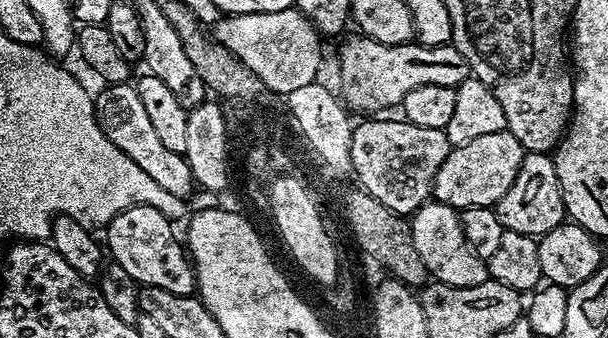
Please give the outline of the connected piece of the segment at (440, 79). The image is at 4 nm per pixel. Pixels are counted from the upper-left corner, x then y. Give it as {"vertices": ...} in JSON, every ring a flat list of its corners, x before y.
{"vertices":[[354,34,339,48,339,80,343,83,341,100,352,113,379,114,382,108,391,108,402,105,405,94,409,90,417,90,417,86,449,86,458,88,461,81,468,79,469,69,467,59,455,49,452,43,441,46,425,46,418,42,409,44,382,44,373,38,362,34]]}

